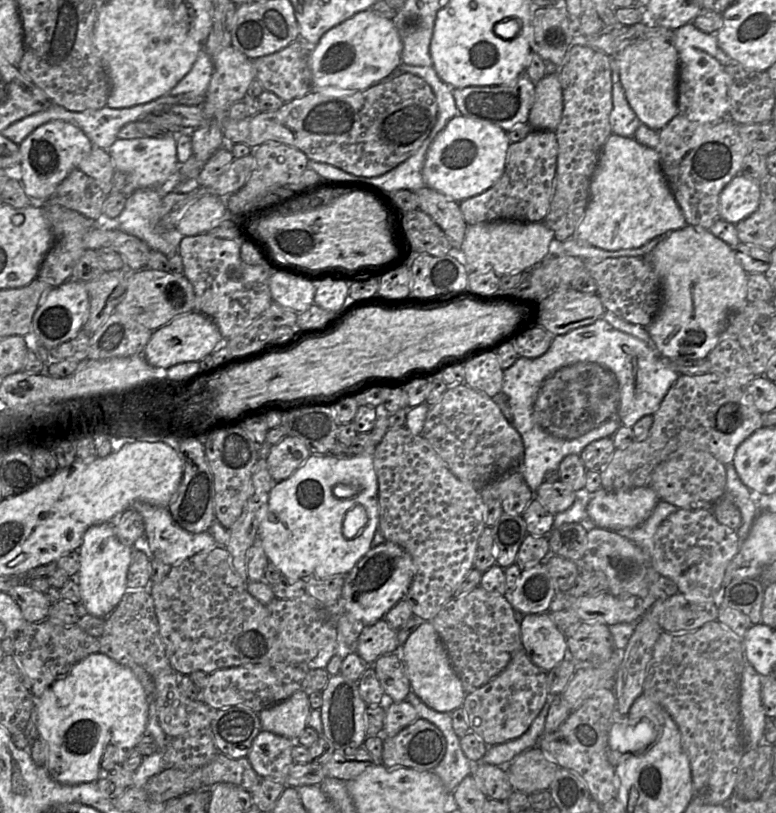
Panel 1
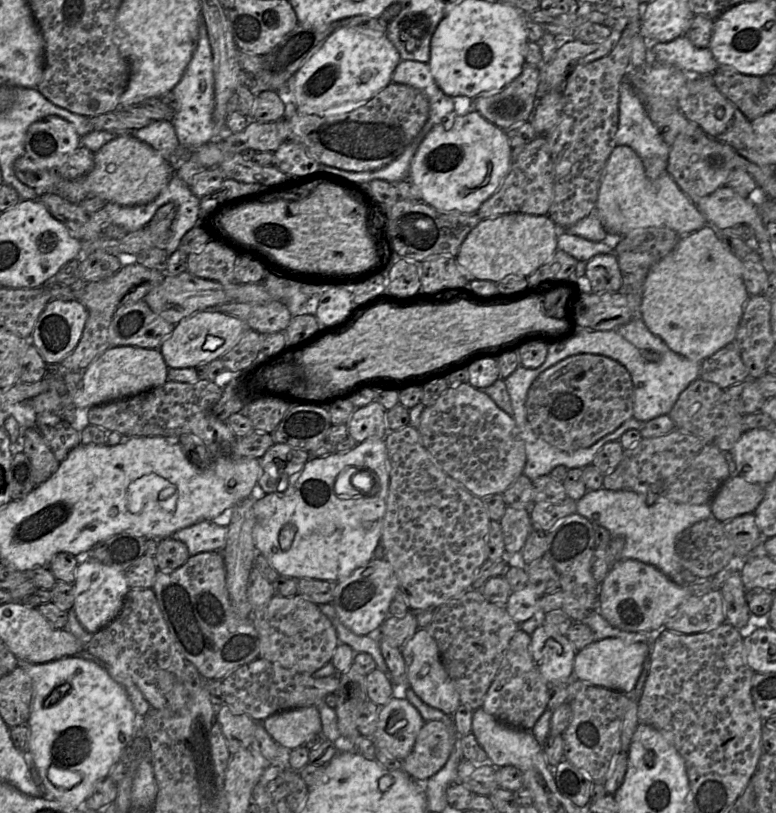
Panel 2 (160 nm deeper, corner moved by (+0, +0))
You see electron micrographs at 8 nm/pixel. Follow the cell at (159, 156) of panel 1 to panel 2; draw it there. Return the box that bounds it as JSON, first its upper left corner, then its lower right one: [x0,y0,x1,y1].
[131,120,188,174]

